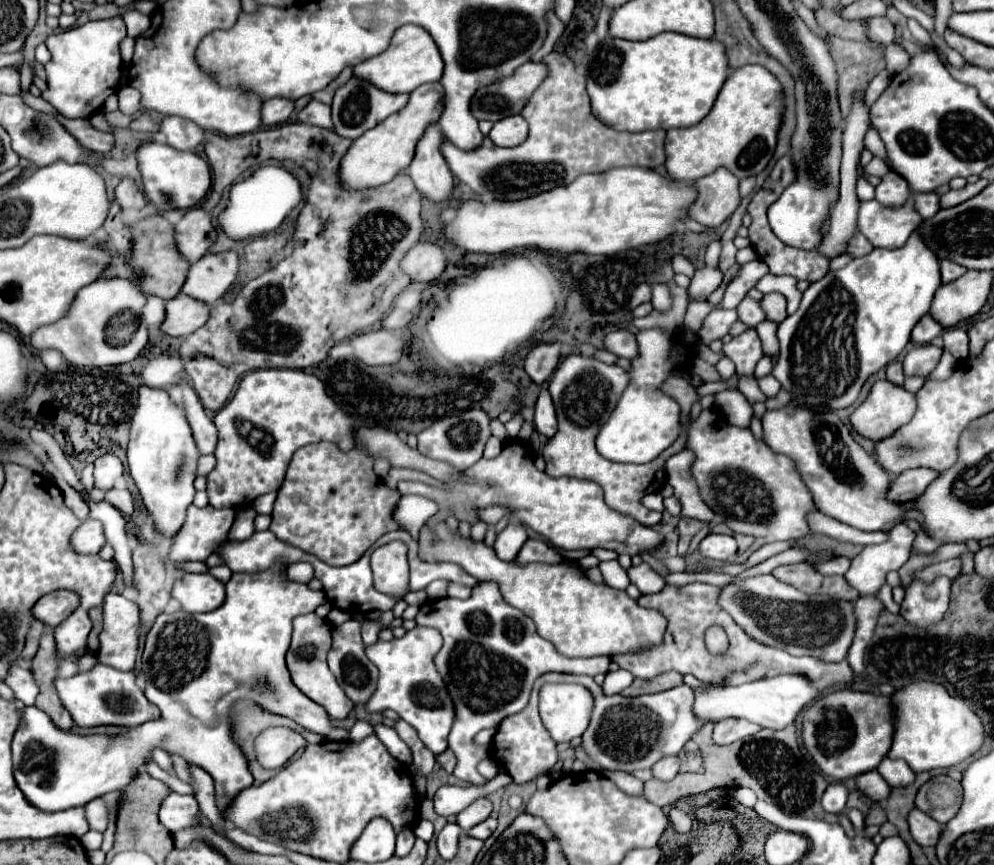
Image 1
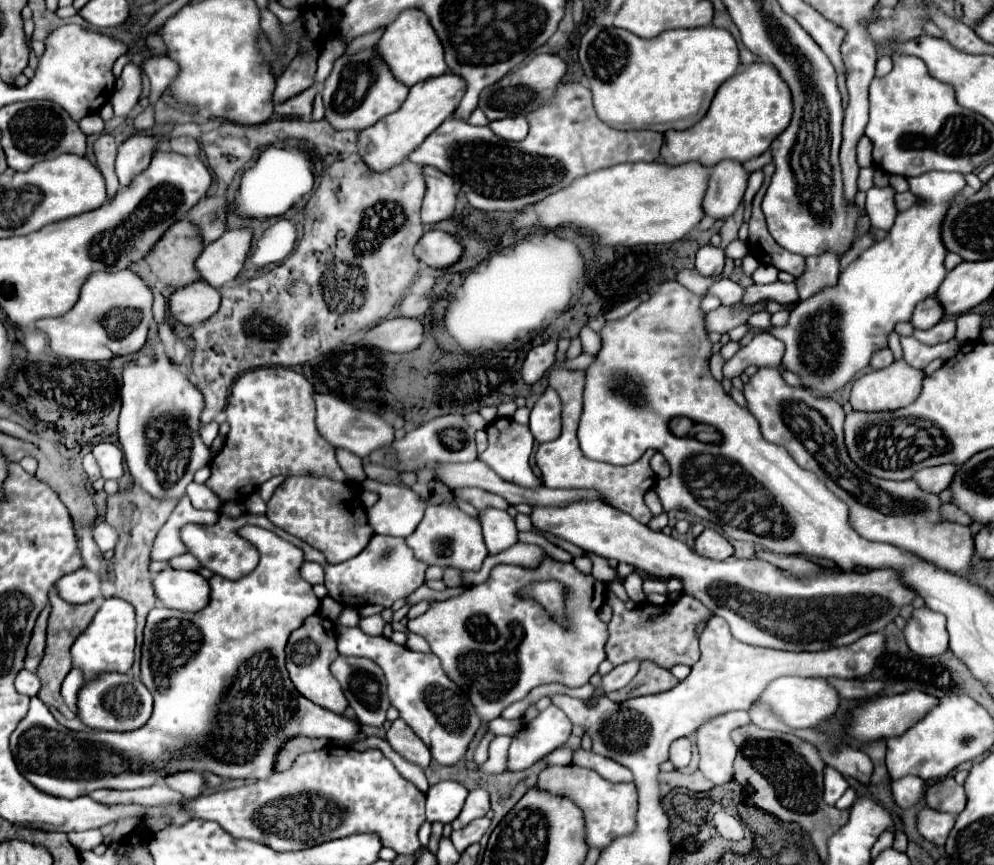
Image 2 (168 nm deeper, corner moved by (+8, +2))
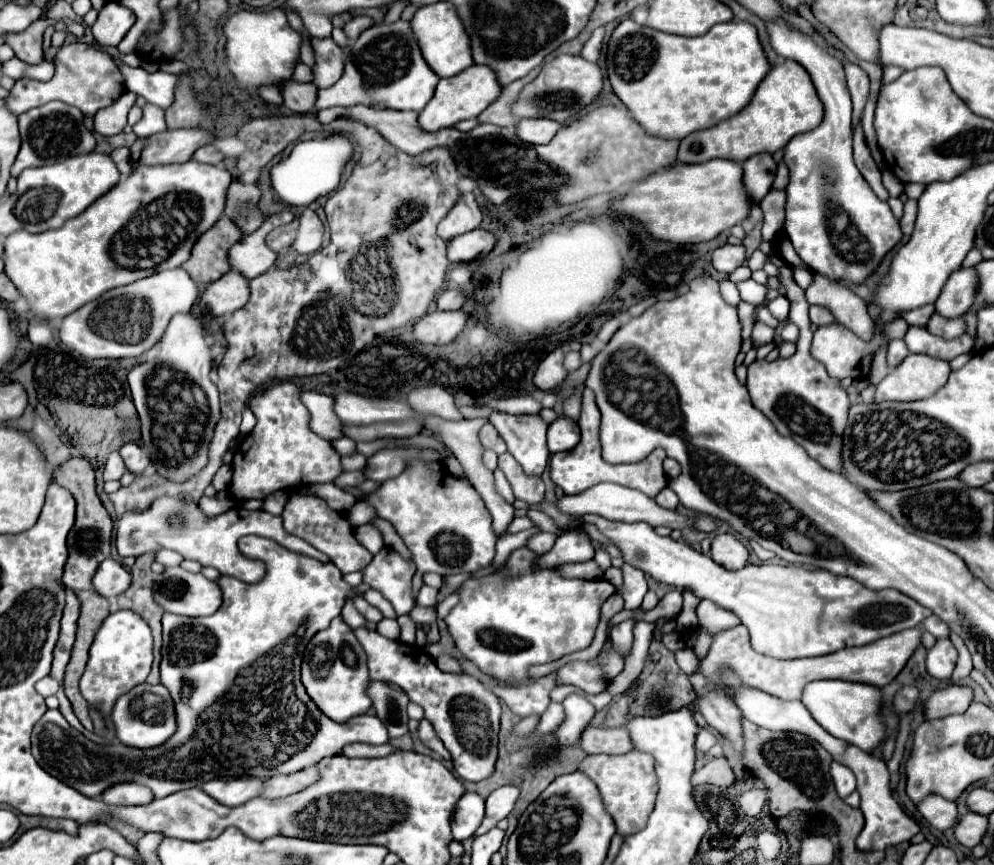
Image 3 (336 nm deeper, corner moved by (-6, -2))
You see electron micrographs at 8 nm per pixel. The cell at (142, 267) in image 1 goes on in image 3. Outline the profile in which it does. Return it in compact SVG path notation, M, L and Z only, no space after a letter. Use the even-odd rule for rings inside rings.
M223 216L211 230L207 230L195 244L191 258L183 264L189 276L195 282L209 284L219 280L223 274L231 270L229 264L229 248L241 238L237 224Z

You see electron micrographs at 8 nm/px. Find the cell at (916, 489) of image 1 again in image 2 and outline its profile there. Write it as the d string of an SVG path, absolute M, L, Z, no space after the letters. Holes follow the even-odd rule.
M943 464L937 468L923 468L921 472L917 472L917 476L913 480L919 484L921 490L939 494L949 486L949 482L953 480L953 474L955 474L955 466Z

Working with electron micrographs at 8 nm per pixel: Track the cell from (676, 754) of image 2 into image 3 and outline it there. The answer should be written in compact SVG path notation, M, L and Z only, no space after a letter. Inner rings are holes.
M703 728L703 730L697 734L697 744L695 744L695 748L697 748L697 750L707 752L711 746L715 746L715 742L717 742L715 734L713 734L713 732L709 732L707 728Z

